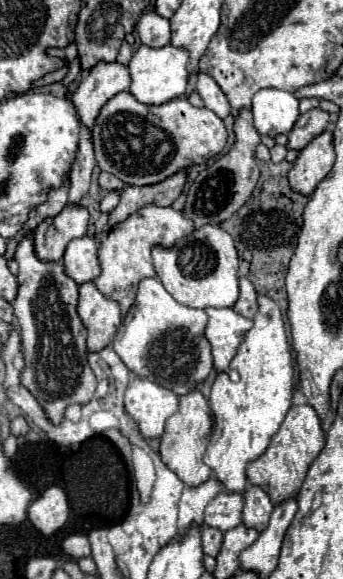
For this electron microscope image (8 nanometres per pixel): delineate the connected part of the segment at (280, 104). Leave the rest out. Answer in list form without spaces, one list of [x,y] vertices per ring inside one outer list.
[[[262,89],[252,99],[254,127],[260,135],[276,137],[288,133],[298,119],[298,99],[280,89]]]

